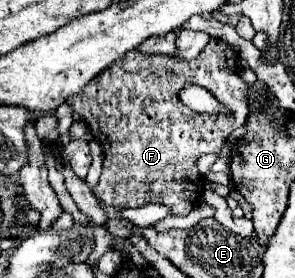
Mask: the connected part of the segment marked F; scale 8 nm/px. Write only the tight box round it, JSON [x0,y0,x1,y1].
[66,40,248,216]

